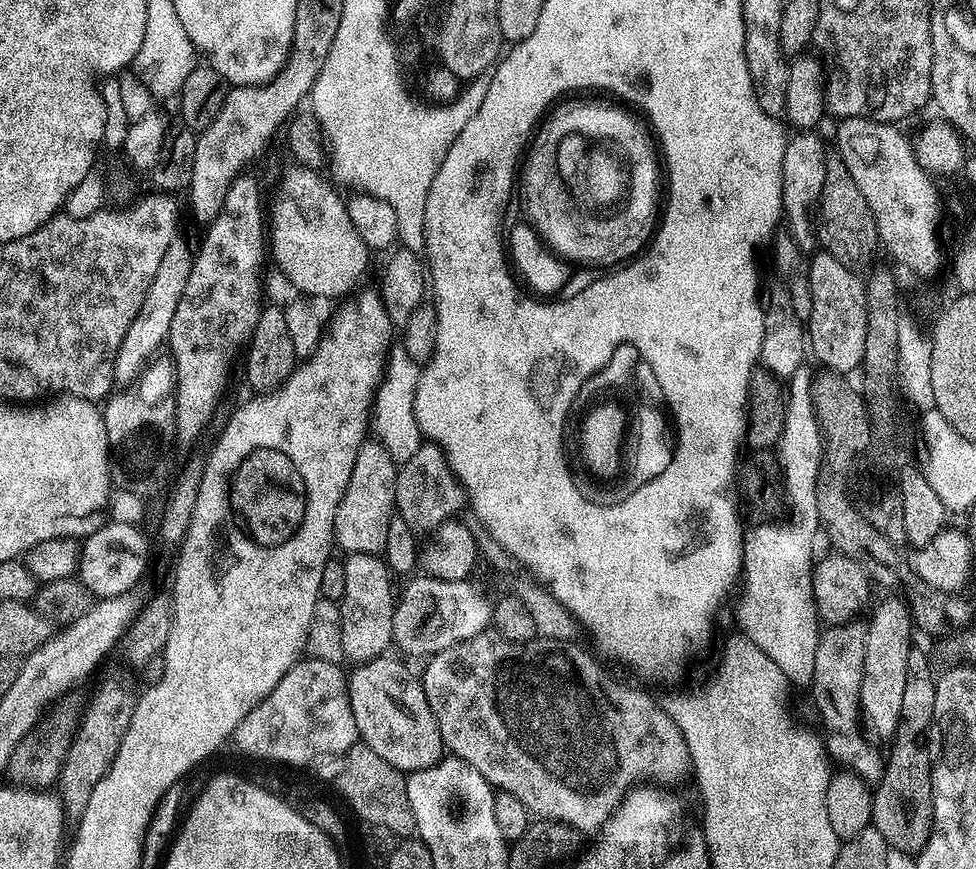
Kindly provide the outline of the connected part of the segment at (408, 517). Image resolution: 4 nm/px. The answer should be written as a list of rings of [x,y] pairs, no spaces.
[[[421,442],[418,450],[402,465],[396,469],[396,485],[394,486],[394,498],[396,499],[395,515],[411,526],[417,534],[427,534],[433,528],[438,527],[443,520],[451,520],[457,515],[460,507],[465,507],[466,497],[464,488],[456,481],[456,476],[448,466],[448,460],[440,447],[431,442]]]

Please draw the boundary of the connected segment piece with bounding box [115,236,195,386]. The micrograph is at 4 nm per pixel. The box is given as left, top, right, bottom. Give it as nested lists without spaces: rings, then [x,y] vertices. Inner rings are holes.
[[[177,236],[170,242],[170,247],[166,249],[165,257],[158,264],[157,273],[150,284],[150,289],[146,292],[145,301],[142,304],[138,315],[130,324],[122,346],[115,358],[115,379],[121,380],[121,385],[128,386],[135,381],[136,377],[143,372],[145,365],[151,360],[167,341],[170,330],[170,323],[173,322],[174,313],[181,301],[182,293],[190,278],[190,270],[193,269],[193,258],[195,251],[192,246]]]

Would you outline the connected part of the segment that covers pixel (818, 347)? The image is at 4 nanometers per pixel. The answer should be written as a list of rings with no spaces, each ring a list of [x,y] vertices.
[[[817,251],[817,256],[814,255],[808,261],[808,277],[810,278],[810,318],[806,321],[806,335],[810,345],[811,355],[816,355],[821,360],[823,367],[829,372],[838,372],[841,374],[852,374],[861,367],[864,358],[864,351],[866,350],[866,328],[867,328],[867,290],[865,288],[865,281],[859,280],[857,273],[851,268],[847,268],[842,262],[838,262],[838,258],[834,258],[826,251]]]

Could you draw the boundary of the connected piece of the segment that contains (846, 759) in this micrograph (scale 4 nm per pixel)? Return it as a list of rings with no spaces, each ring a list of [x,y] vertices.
[[[847,622],[825,627],[820,634],[818,650],[814,650],[814,678],[810,695],[816,699],[816,708],[820,711],[820,718],[824,722],[826,735],[826,751],[833,761],[840,761],[849,771],[855,772],[861,779],[875,786],[880,783],[886,763],[882,752],[879,752],[870,741],[864,737],[865,729],[862,727],[862,713],[860,711],[860,691],[862,690],[862,666],[866,646],[864,645],[865,625]]]

